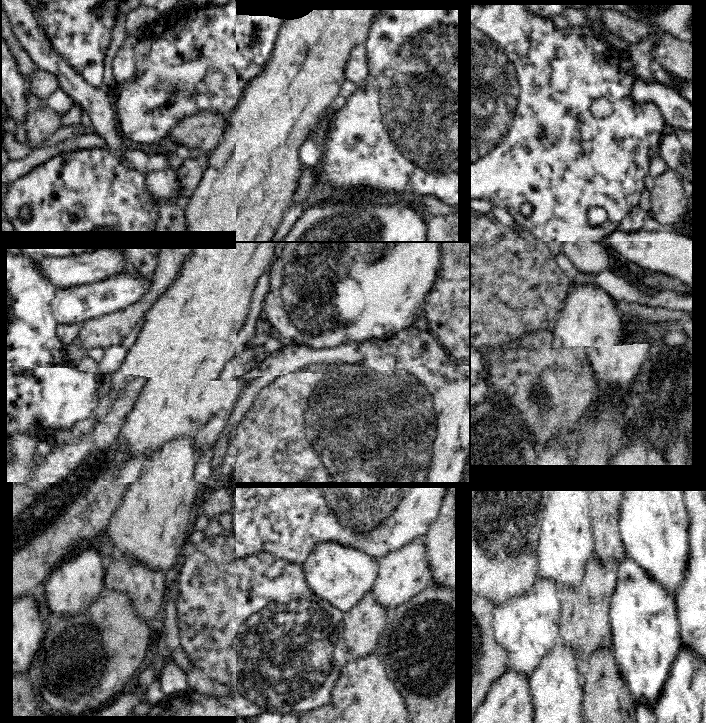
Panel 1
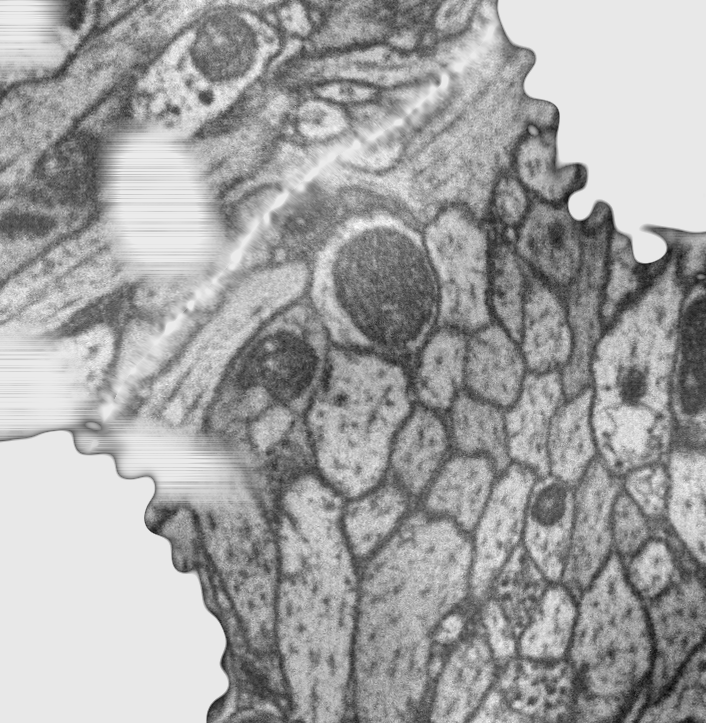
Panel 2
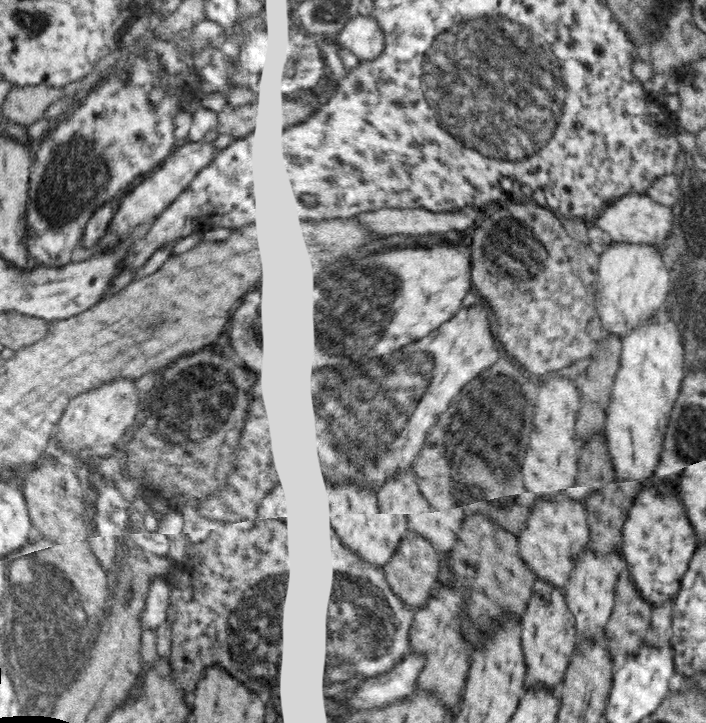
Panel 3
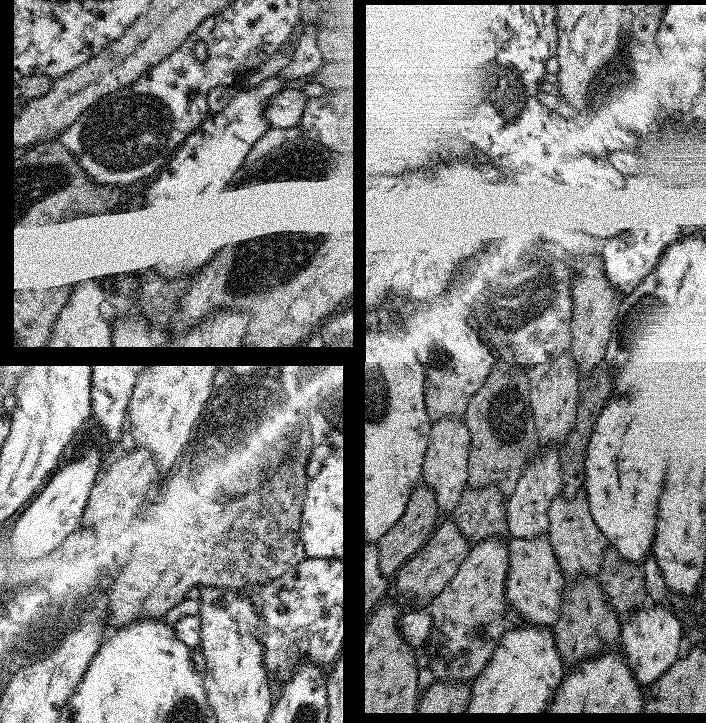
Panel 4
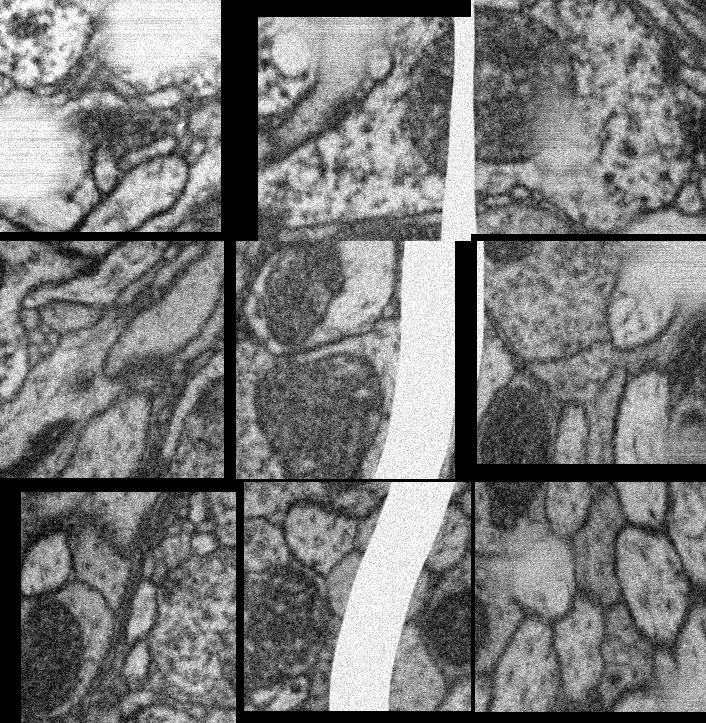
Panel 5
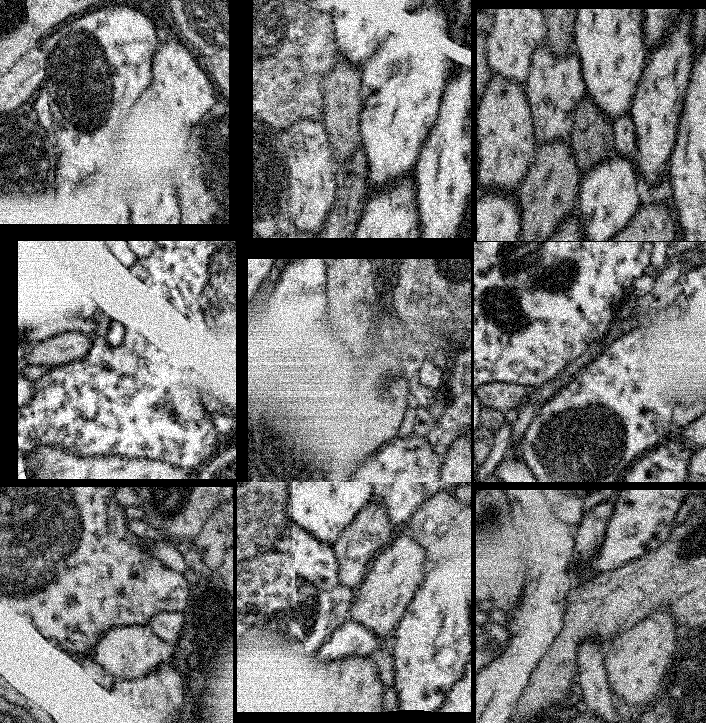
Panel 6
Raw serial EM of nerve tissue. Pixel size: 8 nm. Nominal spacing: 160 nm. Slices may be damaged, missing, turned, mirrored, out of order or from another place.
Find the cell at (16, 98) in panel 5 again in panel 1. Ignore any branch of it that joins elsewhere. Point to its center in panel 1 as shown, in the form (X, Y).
(41, 123)

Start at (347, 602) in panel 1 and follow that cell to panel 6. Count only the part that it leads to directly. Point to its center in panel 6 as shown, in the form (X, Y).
(91, 74)

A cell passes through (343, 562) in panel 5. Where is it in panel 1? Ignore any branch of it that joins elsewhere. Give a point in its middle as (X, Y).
(363, 624)

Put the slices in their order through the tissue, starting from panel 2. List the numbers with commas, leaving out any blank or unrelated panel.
2, 4, 6, 3, 5, 1

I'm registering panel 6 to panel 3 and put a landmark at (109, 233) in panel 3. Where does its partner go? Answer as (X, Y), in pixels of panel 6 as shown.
(619, 505)

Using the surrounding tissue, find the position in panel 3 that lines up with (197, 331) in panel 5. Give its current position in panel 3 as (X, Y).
(178, 339)

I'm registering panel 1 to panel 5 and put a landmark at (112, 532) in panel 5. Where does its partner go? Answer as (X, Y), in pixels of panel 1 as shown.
(146, 519)

